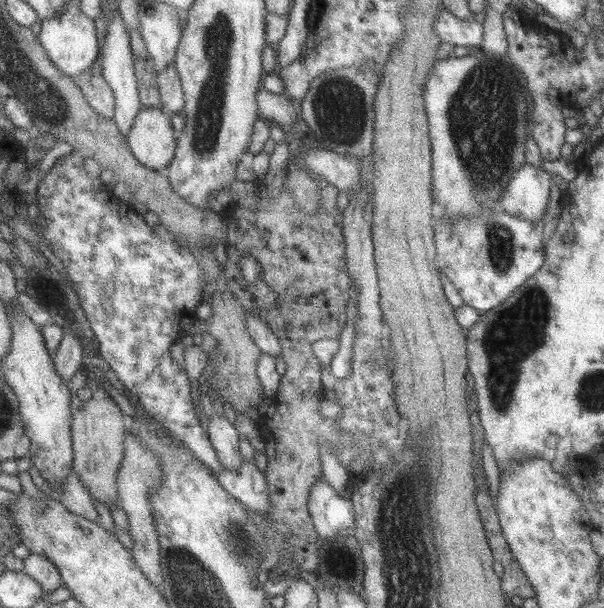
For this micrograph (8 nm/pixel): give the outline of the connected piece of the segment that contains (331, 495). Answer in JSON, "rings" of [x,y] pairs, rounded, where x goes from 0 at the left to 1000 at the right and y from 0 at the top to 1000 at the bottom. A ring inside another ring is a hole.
{"rings":[[[536,786],[520,798],[513,839],[530,883],[555,883],[568,872],[589,867],[583,821],[565,817]]]}

